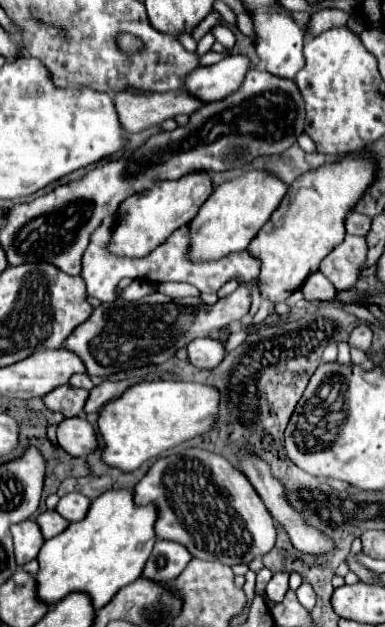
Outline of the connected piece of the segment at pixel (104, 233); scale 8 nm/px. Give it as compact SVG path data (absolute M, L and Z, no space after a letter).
M107 216L101 226L91 234L91 242L83 254L83 272L81 278L87 284L87 294L99 298L101 302L115 302L115 286L123 280L123 278L139 278L151 284L161 284L161 282L189 282L195 288L199 288L199 292L211 292L217 294L217 290L235 280L235 282L251 282L259 276L259 258L255 258L249 250L241 250L235 254L229 254L227 258L221 260L213 260L213 262L193 262L187 252L191 246L191 238L189 238L189 226L183 226L179 230L175 230L161 246L157 246L149 256L143 258L125 258L125 256L117 256L109 250L109 242L111 242L111 230L115 226L115 216Z

